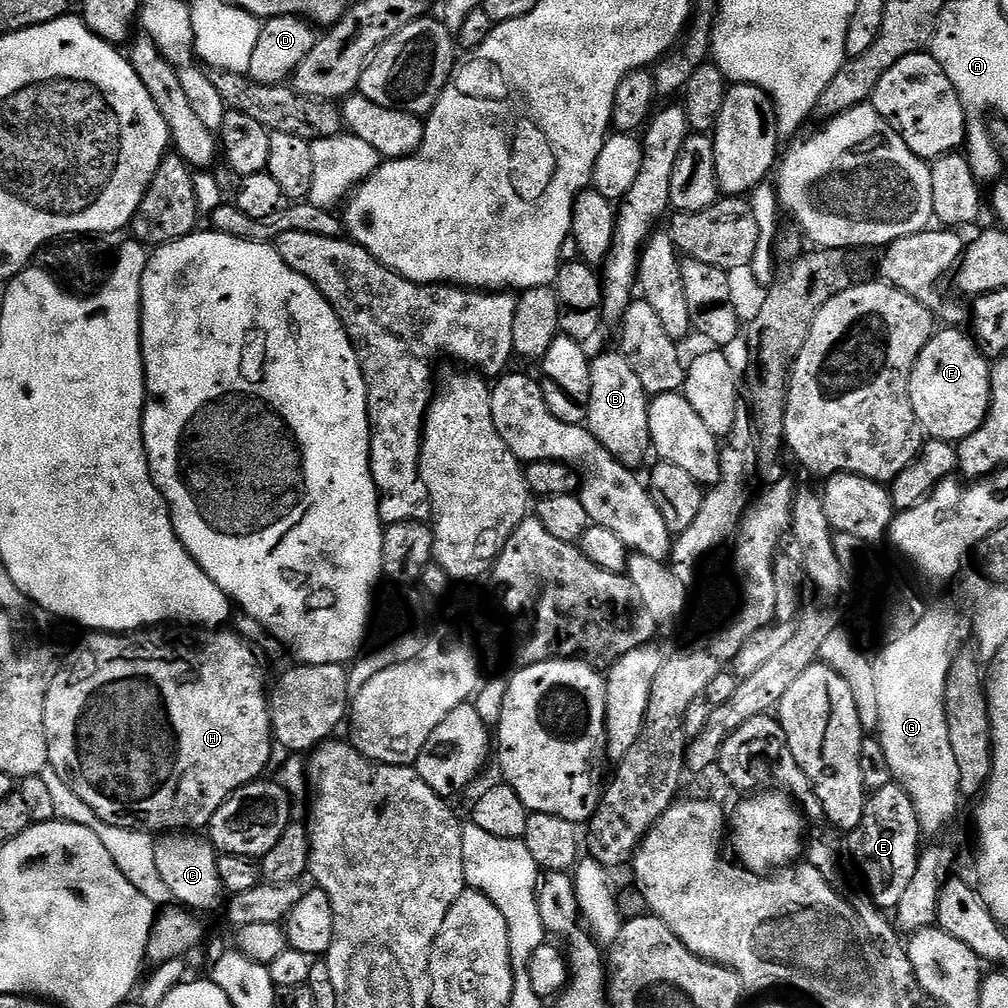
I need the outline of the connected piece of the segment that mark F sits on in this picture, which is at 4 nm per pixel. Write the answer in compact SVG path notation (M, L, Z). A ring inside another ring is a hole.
M948 326L943 330L945 332L937 331L933 334L930 342L926 342L922 354L918 354L910 374L910 402L921 428L931 439L959 442L974 434L988 416L992 401L992 364L967 331L956 326Z

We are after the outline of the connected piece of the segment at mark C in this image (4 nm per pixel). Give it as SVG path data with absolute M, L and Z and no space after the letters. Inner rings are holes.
M173 830L156 840L154 862L158 862L158 874L170 890L172 900L189 910L216 908L222 897L220 861L218 853L207 839L188 830Z

